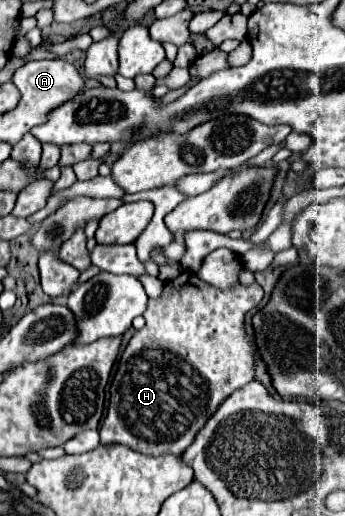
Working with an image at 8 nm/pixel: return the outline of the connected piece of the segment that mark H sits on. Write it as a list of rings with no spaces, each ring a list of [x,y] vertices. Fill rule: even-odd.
[[[182,273],[176,281],[170,281],[164,287],[160,299],[150,299],[148,309],[144,311],[146,325],[130,339],[110,385],[108,415],[100,425],[102,445],[118,443],[152,457],[182,455],[194,443],[194,437],[204,423],[216,413],[220,403],[256,377],[256,345],[246,331],[246,313],[252,307],[258,307],[262,297],[264,291],[260,285],[236,285],[232,291],[220,291]]]

